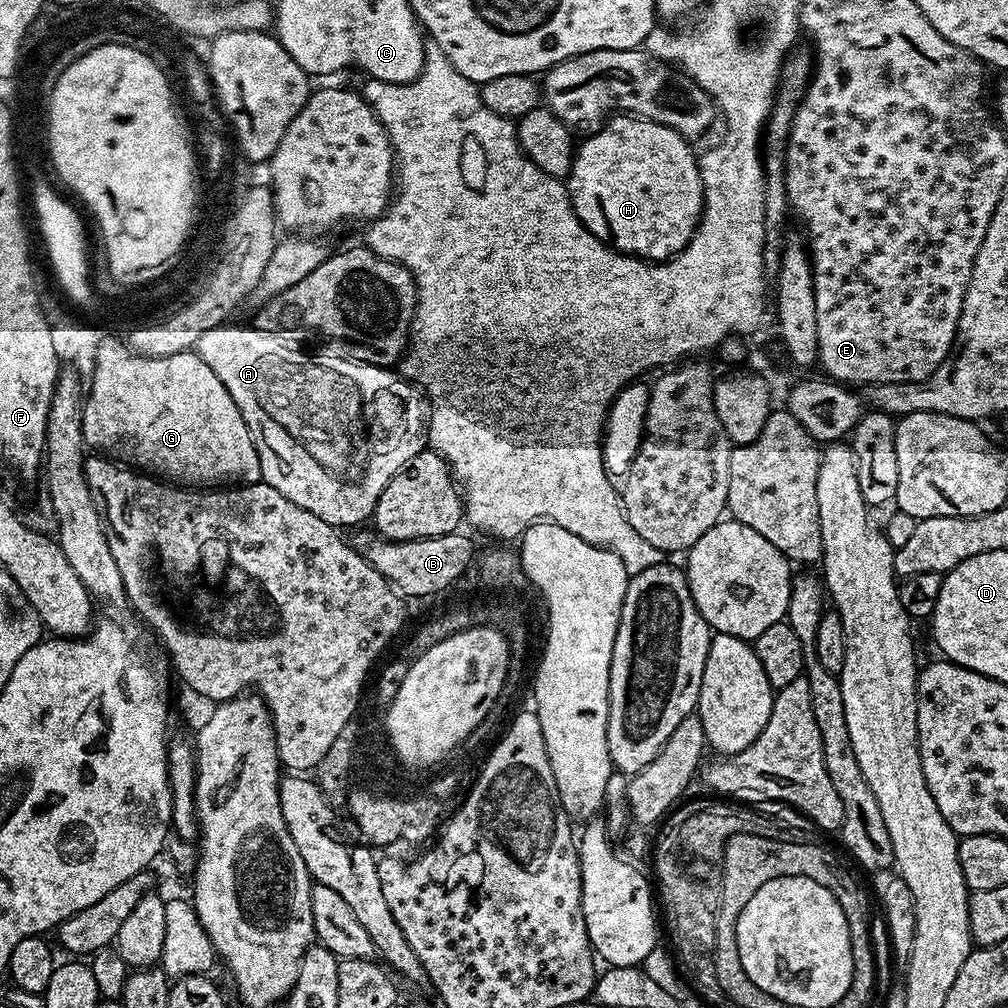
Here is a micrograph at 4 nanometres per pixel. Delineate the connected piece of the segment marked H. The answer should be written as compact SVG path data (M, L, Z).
M616 114L605 123L604 127L599 128L597 132L591 133L587 138L581 139L578 147L575 149L572 157L572 169L566 178L568 186L568 197L578 214L578 218L584 225L592 231L603 244L616 249L617 252L626 256L638 256L641 260L649 262L663 262L677 256L690 242L690 238L696 232L700 225L700 217L704 210L704 187L700 181L700 166L697 157L692 156L688 149L689 141L680 136L673 128L662 126L653 120L641 120L638 116L629 116L627 114Z

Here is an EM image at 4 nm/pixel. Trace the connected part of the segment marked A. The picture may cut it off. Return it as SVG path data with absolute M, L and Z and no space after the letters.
M232 322L227 326L206 330L206 334L198 338L194 351L202 358L202 362L206 362L206 366L210 366L210 370L214 370L214 374L218 374L218 382L222 382L226 390L230 390L230 398L234 398L234 406L238 406L250 430L252 440L256 443L263 483L274 486L278 494L286 494L286 498L302 506L302 510L310 510L310 514L318 514L318 518L322 518L322 522L327 524L343 526L343 524L360 524L363 520L365 523L371 517L382 490L386 490L386 482L390 482L390 478L394 478L394 474L398 474L398 470L403 464L410 462L414 454L422 451L422 445L426 440L426 417L430 412L429 405L422 399L421 393L392 368L380 368L376 364L361 364L335 354L311 356L300 348L291 348L290 345L283 344L280 339L277 333L267 332L255 326L239 328L236 322Z

